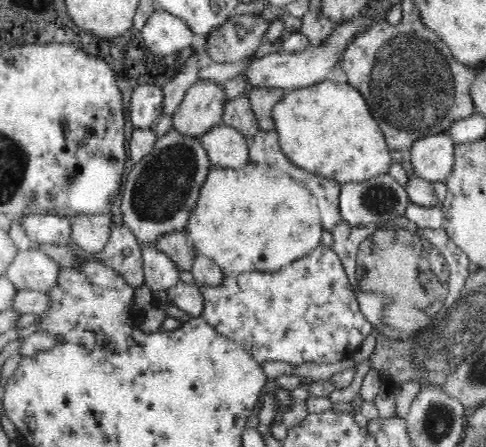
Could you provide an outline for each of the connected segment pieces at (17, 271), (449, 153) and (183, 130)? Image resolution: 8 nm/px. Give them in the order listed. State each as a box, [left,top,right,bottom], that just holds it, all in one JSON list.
[[6,246,60,293],[409,133,455,183],[172,80,226,138]]

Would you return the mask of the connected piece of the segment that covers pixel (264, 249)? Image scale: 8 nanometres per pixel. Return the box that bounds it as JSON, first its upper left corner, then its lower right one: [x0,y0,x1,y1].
[184,161,323,275]

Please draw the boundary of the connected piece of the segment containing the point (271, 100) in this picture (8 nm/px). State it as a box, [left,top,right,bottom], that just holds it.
[246,89,284,131]

